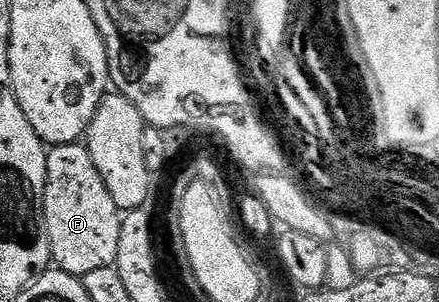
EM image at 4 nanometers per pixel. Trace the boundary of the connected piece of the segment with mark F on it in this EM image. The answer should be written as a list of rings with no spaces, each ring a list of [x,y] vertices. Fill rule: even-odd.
[[[69,142],[63,146],[49,147],[46,156],[46,187],[42,197],[42,221],[46,235],[50,241],[50,257],[53,265],[73,278],[85,276],[95,268],[108,268],[118,261],[120,252],[120,228],[123,211],[118,209],[116,200],[112,200],[112,192],[108,192],[108,184],[96,172],[96,164],[92,164],[92,156],[85,145]]]

